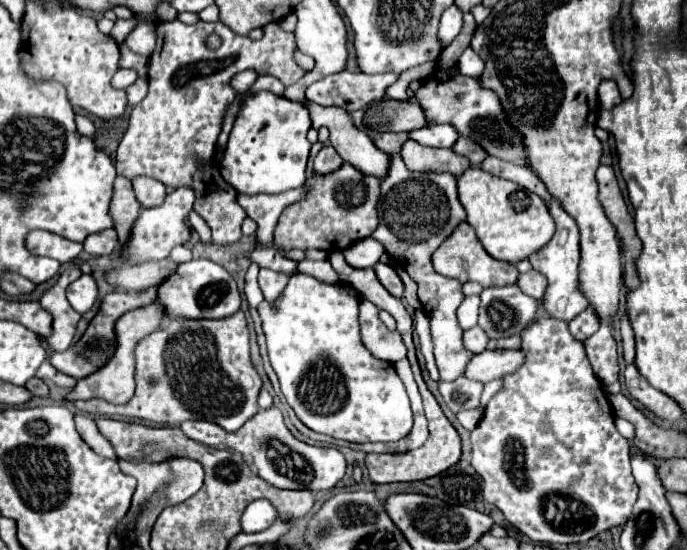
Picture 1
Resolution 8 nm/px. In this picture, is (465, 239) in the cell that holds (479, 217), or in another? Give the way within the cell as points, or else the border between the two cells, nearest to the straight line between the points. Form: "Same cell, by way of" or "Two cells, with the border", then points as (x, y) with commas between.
Two cells, with the border (466, 221), (472, 226), (482, 246), (484, 246), (492, 258), (516, 265)

